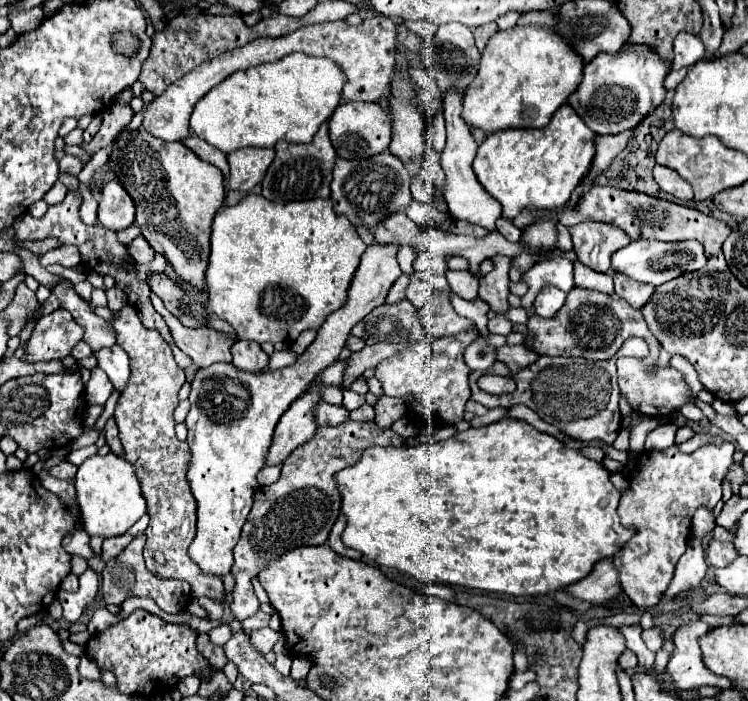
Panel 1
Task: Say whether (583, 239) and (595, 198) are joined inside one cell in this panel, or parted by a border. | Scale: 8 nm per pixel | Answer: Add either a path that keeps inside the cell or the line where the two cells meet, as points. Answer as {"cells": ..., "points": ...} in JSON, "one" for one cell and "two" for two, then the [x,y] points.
{"cells":"two","points":[[569,229],[582,222],[601,222],[621,228],[630,238]]}

